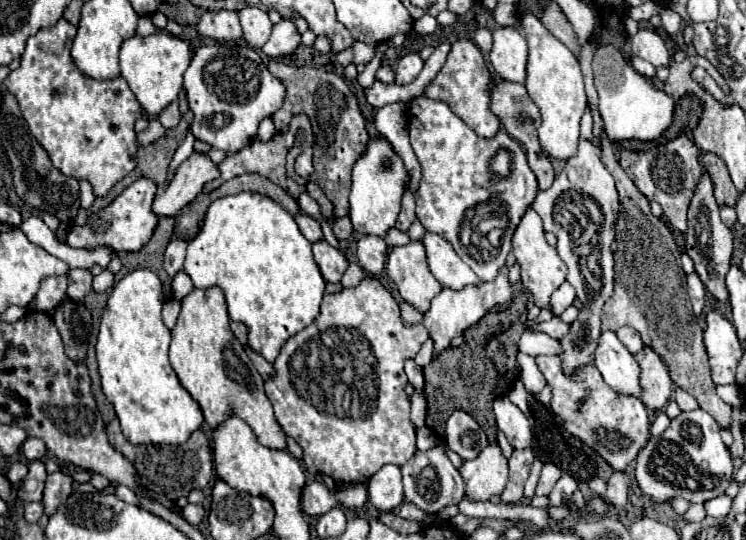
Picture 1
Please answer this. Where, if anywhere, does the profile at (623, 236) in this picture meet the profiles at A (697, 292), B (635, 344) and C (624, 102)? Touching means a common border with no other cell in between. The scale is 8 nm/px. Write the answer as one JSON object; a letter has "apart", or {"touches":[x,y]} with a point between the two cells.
{"A":{"touches":[689,299]},"B":{"touches":[634,330]},"C":{"touches":[609,138]}}

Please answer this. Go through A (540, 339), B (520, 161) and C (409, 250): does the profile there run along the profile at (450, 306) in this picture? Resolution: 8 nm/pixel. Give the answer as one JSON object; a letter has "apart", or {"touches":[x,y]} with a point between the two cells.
{"A":"apart","B":{"touches":[496,275]},"C":{"touches":[431,300]}}

